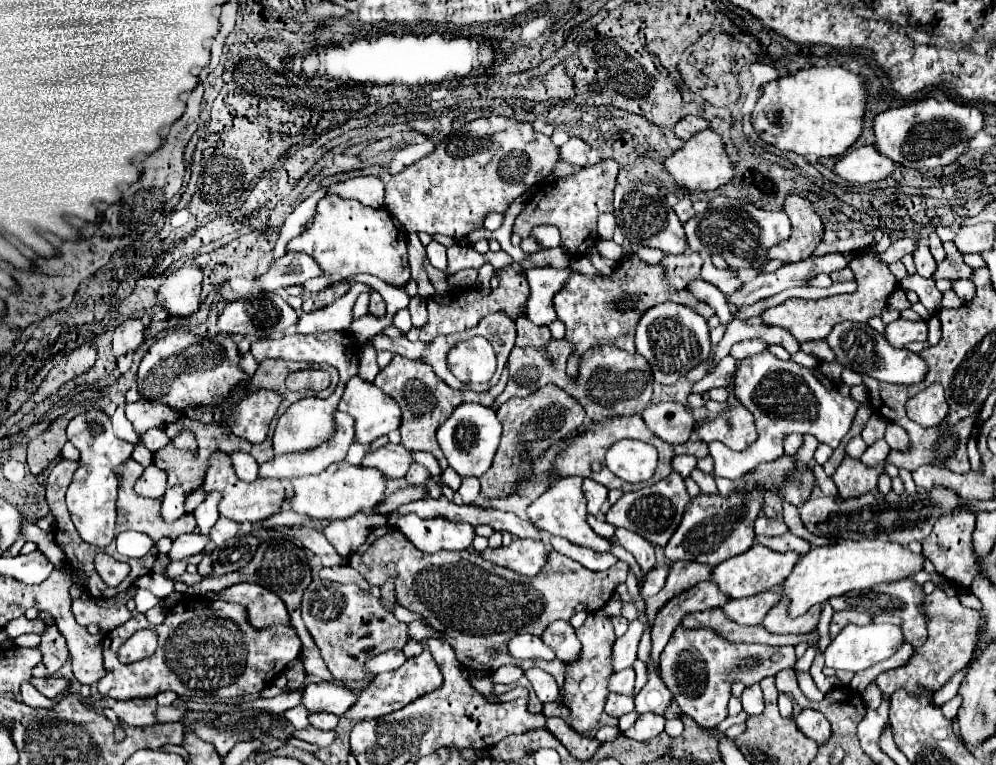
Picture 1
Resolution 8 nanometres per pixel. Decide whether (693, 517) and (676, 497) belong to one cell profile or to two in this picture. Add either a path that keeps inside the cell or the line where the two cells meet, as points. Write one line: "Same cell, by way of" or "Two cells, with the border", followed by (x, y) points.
Two cells, with the border (664, 547), (666, 547), (668, 540), (678, 529), (685, 509), (691, 499)

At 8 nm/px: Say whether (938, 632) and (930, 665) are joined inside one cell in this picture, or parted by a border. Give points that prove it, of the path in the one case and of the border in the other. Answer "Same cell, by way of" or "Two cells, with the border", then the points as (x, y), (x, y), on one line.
Same cell, by way of (931, 649)

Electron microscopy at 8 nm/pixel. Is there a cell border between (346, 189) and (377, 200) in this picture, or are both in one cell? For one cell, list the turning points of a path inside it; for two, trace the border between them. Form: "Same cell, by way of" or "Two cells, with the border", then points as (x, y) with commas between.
Same cell, by way of (362, 194)

